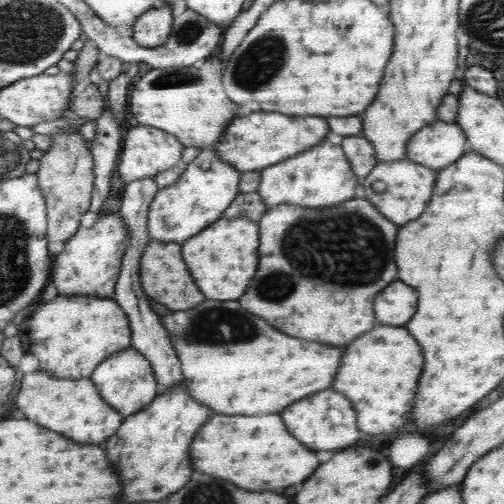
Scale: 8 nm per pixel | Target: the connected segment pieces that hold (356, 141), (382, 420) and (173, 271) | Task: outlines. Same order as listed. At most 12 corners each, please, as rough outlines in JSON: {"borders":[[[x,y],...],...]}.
{"borders":[[[344,136],[339,146],[359,186],[378,161],[366,138]],[[403,328],[351,340],[330,388],[357,428],[405,428],[423,366]],[[151,240],[141,282],[173,311],[205,298],[181,256],[181,244]]]}

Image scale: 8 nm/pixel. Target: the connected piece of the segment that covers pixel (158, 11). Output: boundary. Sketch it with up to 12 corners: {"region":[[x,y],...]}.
{"region":[[160,6],[134,22],[132,38],[155,48],[171,38],[173,12]]}

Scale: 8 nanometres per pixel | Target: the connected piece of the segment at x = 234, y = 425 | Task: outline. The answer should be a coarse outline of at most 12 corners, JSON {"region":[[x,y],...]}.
{"region":[[277,414],[211,416],[195,472],[255,492],[319,464]]}

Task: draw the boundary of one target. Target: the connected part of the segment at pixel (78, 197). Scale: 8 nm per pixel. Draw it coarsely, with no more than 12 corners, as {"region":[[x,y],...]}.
{"region":[[79,127],[54,134],[36,174],[49,242],[92,205],[95,159]]}

